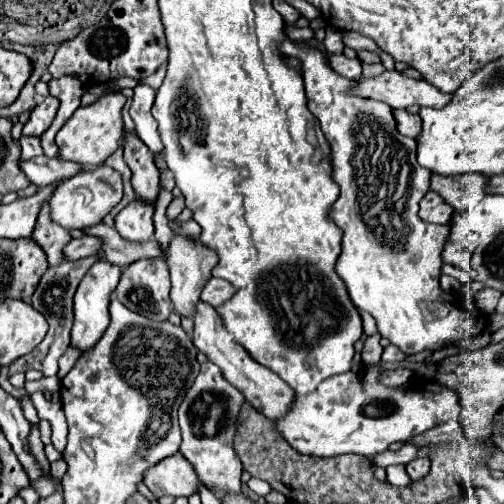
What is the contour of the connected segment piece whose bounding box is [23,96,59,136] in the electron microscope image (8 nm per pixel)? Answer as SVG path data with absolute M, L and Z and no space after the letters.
M55 96L43 98L43 102L37 104L37 108L31 112L29 120L25 122L23 134L25 136L41 136L51 126L57 108L59 108L59 100Z

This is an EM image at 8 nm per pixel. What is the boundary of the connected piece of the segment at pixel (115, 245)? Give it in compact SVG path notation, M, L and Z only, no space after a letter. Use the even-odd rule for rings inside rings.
M103 222L97 226L85 228L83 234L87 234L87 236L91 234L91 236L99 238L105 260L111 264L117 264L121 268L125 268L127 264L133 264L139 258L159 258L161 256L161 248L155 240L149 240L145 244L131 244L131 242L123 240L115 228L109 228Z

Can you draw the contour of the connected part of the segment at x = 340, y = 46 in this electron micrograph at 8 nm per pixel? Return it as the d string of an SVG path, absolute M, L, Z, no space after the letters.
M327 25L325 32L323 44L327 52L330 54L342 54L345 46L342 41L341 30L335 30L332 26Z

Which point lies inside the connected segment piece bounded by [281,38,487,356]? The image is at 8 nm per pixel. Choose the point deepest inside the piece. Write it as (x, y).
(391, 261)

